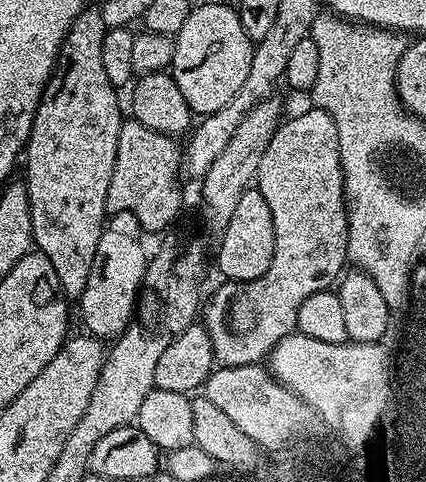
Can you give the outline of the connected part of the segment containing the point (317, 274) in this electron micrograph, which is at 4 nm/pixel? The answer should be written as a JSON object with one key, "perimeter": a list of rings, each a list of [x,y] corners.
{"perimeter":[[[309,106],[306,112],[301,112],[298,116],[293,116],[284,121],[278,127],[276,134],[271,138],[267,150],[263,150],[263,158],[259,162],[259,170],[255,177],[255,186],[267,198],[267,206],[271,206],[271,218],[275,226],[275,250],[271,258],[271,266],[267,266],[267,274],[263,274],[254,280],[231,280],[222,283],[222,288],[209,300],[209,305],[204,305],[203,323],[209,332],[211,346],[213,347],[213,358],[218,365],[230,368],[231,366],[243,366],[244,364],[255,364],[264,361],[272,352],[274,346],[285,336],[290,335],[297,327],[297,314],[299,306],[311,298],[311,294],[332,289],[338,283],[343,269],[347,264],[347,238],[349,237],[349,211],[345,208],[345,179],[341,169],[341,159],[339,158],[339,130],[335,130],[335,122],[331,114],[327,114],[322,108]]]}

